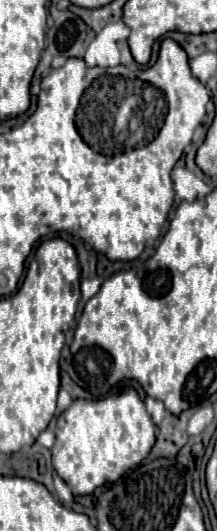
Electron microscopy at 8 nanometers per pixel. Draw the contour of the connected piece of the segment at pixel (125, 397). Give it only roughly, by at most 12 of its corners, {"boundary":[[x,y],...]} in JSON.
{"boundary":[[135,389],[73,400],[55,472],[75,496],[147,458],[155,424]]}

